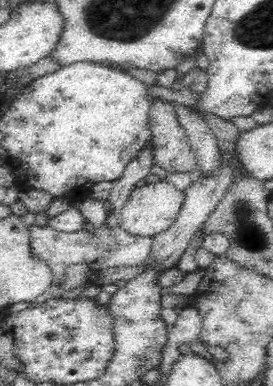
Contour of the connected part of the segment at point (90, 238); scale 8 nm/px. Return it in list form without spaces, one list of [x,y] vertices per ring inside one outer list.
[[[107,224],[95,226],[91,232],[73,230],[73,232],[59,232],[49,226],[29,226],[31,257],[41,259],[52,270],[52,284],[59,286],[69,264],[87,264],[91,271],[102,271],[108,268],[137,266],[145,260],[145,254],[152,246],[152,237],[129,234],[119,226],[110,227]]]

